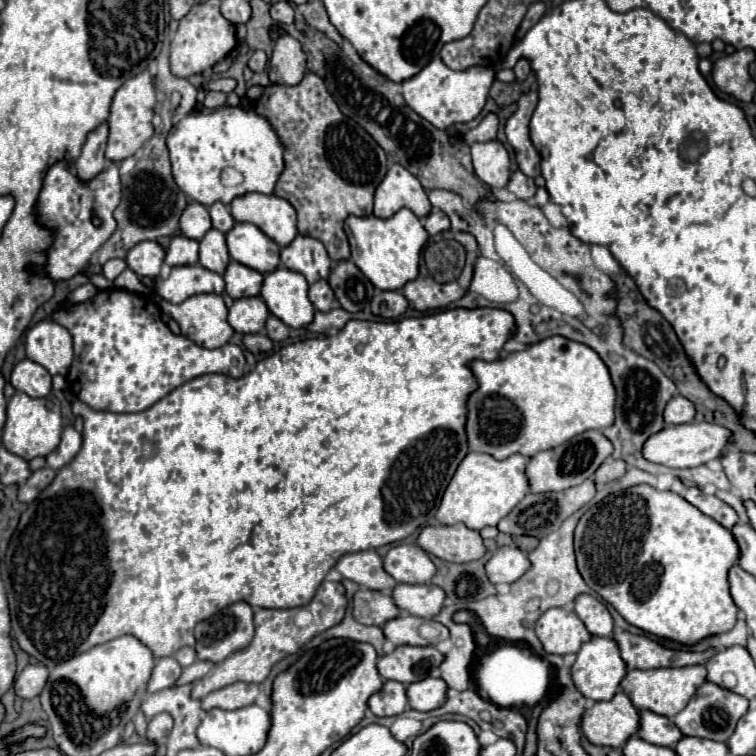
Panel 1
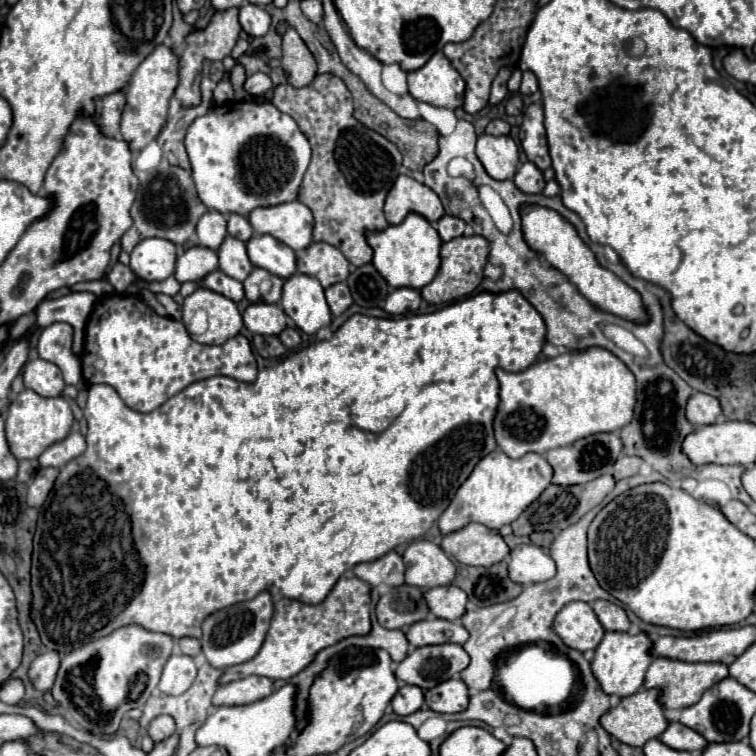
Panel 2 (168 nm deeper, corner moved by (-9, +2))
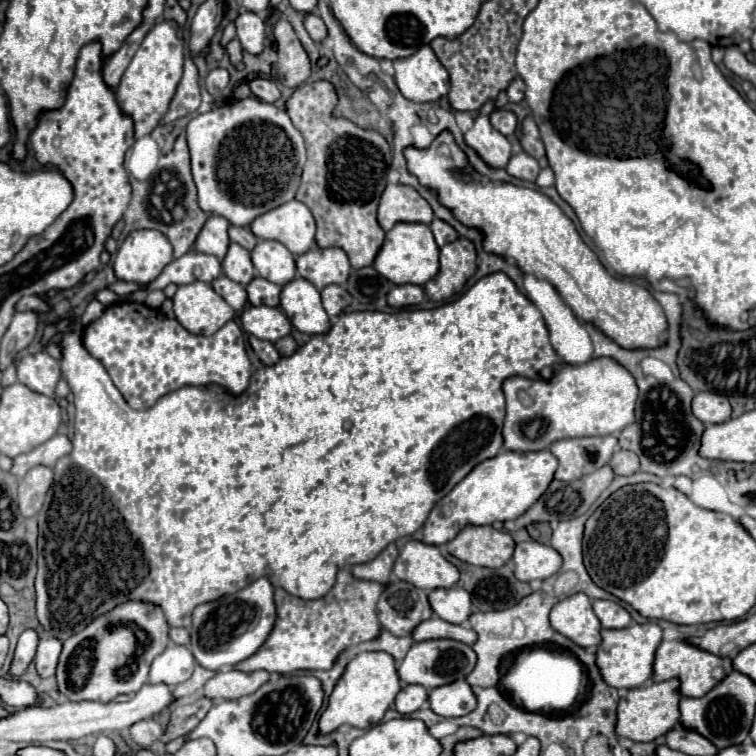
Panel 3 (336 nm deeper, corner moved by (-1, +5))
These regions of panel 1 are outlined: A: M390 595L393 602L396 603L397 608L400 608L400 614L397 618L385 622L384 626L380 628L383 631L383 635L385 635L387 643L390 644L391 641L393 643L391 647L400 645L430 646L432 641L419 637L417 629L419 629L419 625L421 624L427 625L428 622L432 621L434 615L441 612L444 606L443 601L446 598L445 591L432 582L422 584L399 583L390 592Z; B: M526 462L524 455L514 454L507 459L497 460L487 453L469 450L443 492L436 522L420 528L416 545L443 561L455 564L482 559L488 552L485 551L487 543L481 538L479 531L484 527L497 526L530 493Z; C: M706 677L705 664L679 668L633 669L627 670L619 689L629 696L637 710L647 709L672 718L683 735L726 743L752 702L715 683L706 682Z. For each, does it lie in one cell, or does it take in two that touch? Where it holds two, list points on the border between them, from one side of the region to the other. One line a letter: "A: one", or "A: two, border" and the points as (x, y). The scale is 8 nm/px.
A: two, border (400, 612), (405, 611), (428, 621)
B: two, border (435, 522), (443, 524), (462, 522), (468, 528), (473, 528), (478, 532)
C: two, border (705, 682), (696, 689), (688, 702), (671, 717)

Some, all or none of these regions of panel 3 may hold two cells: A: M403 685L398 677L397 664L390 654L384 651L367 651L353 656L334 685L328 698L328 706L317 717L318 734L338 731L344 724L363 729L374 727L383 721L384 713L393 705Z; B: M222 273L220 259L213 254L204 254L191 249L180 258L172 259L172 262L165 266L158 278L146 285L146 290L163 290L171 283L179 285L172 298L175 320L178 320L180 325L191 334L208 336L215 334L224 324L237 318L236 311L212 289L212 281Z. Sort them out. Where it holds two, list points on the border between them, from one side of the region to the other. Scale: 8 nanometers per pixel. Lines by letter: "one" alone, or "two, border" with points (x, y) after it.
A: one
B: two, border (210, 284), (197, 280), (179, 285)

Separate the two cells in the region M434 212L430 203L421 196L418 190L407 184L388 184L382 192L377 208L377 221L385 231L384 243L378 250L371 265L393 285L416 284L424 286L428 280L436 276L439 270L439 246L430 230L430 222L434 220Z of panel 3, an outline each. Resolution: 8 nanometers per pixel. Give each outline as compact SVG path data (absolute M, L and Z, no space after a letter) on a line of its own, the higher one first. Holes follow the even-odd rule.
M388 184L377 208L377 221L384 231L392 229L398 222L430 224L434 217L430 203L407 184Z
M398 222L385 231L384 243L371 264L393 285L416 284L424 286L439 270L439 246L429 224L421 222Z

